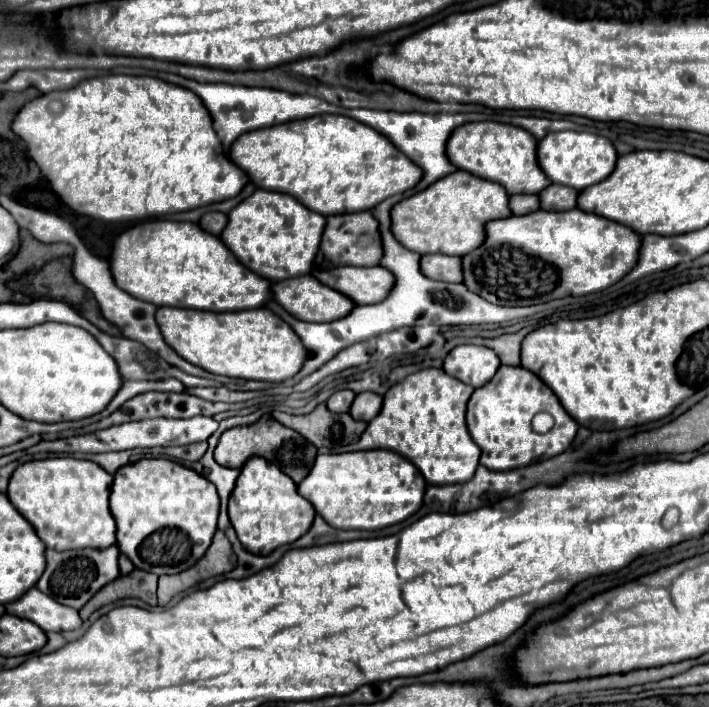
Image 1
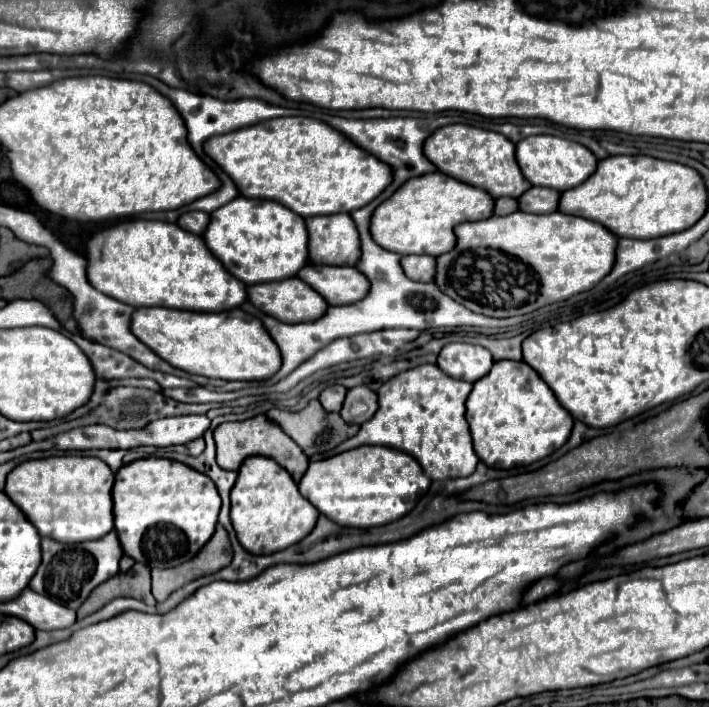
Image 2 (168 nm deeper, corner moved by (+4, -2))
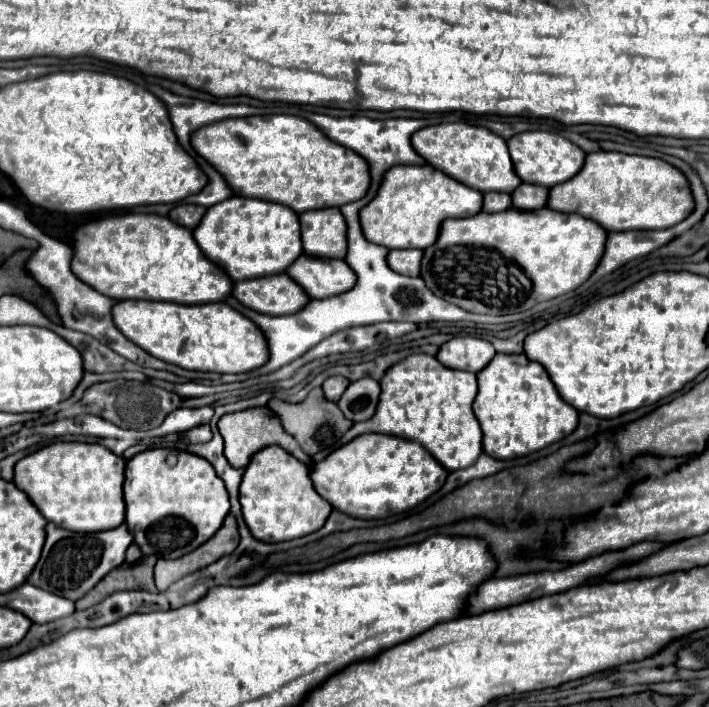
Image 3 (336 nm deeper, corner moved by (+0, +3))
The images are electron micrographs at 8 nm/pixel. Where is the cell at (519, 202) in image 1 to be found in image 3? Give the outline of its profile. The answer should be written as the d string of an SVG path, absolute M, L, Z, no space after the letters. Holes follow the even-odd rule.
M484 193L484 207L482 207L482 211L486 211L486 213L504 211L510 205L512 205L512 197L508 193Z

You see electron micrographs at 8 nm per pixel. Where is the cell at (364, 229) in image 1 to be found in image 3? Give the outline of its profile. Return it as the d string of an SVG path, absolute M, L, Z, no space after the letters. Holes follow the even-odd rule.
M318 209L300 213L304 227L304 253L312 257L344 259L348 251L346 221L340 209Z

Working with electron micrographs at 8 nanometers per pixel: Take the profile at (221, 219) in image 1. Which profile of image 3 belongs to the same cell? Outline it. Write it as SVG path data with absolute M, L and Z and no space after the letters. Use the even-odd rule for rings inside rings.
M176 205L168 217L172 217L172 221L176 221L178 225L196 229L198 223L202 221L204 213L206 213L206 207L202 207L202 205Z

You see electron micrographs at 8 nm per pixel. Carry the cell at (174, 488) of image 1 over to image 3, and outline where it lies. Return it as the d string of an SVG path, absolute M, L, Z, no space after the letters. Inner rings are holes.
M148 449L126 463L126 525L144 555L178 559L206 543L228 515L228 491L212 465L188 451Z

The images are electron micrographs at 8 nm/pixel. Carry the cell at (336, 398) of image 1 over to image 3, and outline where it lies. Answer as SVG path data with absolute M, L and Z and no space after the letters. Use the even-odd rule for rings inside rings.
M328 377L326 381L324 381L324 385L322 385L322 389L324 389L324 397L328 399L328 401L338 401L340 397L342 397L342 393L348 389L348 385L350 385L350 381L346 379L346 377Z

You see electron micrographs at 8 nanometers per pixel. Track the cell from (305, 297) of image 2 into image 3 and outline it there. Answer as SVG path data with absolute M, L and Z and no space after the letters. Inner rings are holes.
M286 273L238 281L232 295L242 305L268 315L292 315L310 303L308 293Z

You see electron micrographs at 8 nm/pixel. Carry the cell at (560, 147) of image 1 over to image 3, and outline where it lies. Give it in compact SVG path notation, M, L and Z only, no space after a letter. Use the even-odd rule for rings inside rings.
M550 131L518 133L512 139L508 139L508 149L510 149L510 157L514 163L516 175L524 183L536 183L536 185L544 185L544 187L554 187L558 183L572 179L584 167L584 159L586 159L586 153L578 145L574 145L572 141L564 139L562 135L550 133Z

